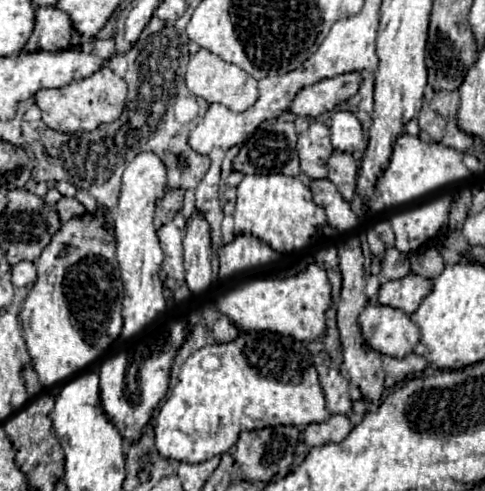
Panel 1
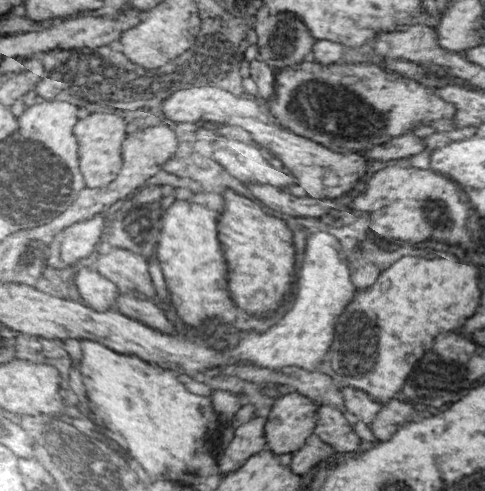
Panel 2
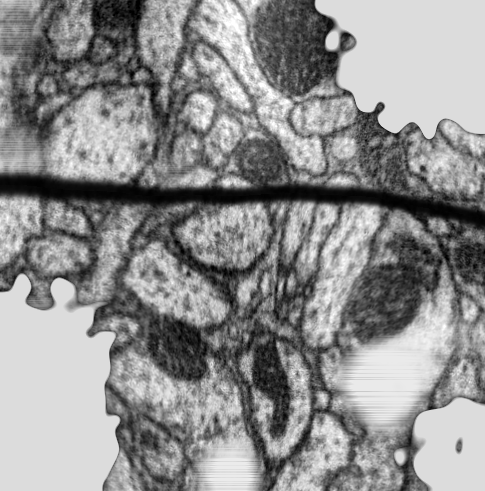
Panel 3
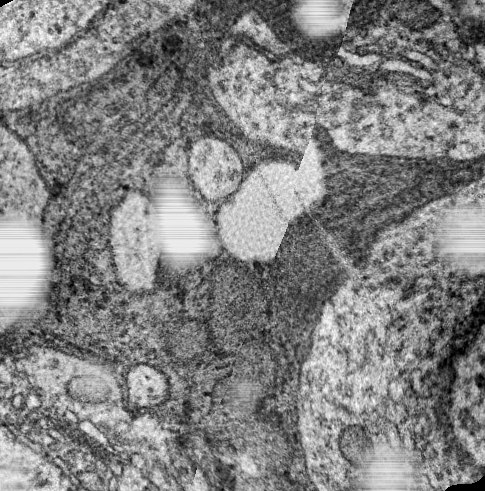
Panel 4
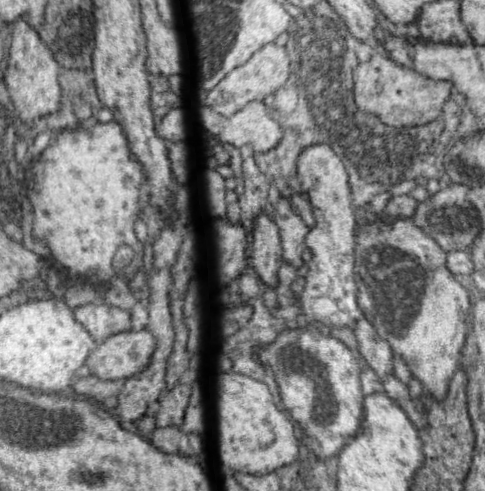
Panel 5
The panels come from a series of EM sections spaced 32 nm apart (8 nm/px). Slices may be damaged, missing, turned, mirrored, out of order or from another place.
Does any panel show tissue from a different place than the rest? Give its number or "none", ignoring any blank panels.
4

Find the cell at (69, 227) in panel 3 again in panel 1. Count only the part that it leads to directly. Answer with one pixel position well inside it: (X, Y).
(404, 294)

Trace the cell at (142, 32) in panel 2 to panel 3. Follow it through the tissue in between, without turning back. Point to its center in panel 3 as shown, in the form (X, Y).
(447, 172)

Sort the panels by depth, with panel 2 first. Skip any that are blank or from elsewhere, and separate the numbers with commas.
2, 5, 1, 3

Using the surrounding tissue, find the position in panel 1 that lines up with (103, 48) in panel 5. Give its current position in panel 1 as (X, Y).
(416, 58)

